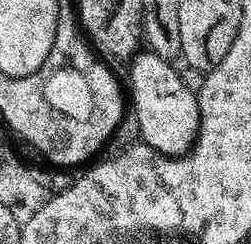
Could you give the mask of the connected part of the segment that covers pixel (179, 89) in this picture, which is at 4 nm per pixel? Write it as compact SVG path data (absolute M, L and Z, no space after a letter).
M140 53L131 60L130 66L132 66L130 107L138 115L141 140L162 155L173 157L187 155L196 142L196 136L200 134L198 95L186 89L180 80L179 70L162 57Z

